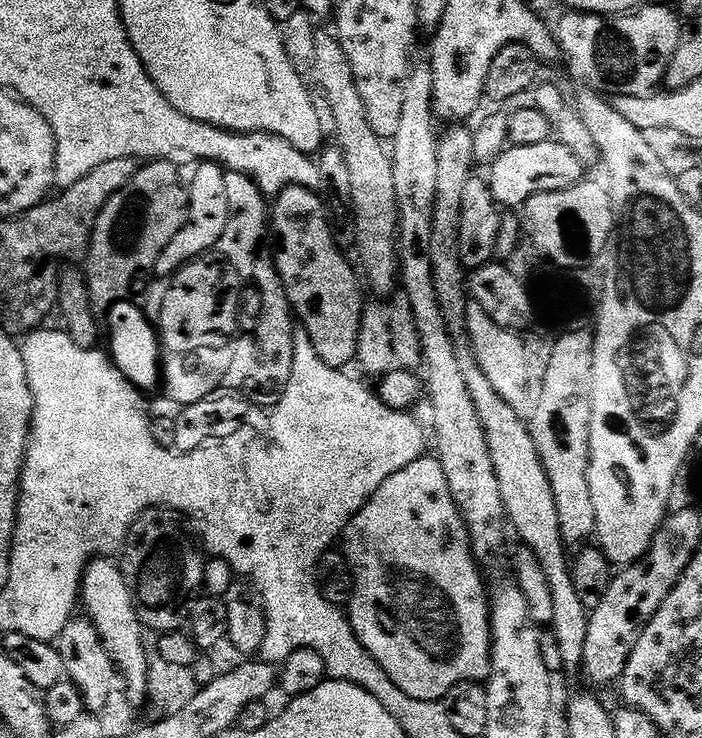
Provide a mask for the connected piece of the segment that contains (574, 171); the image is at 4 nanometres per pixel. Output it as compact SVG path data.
M556 138L538 142L538 146L509 146L490 166L490 187L497 205L505 209L523 206L539 192L558 192L585 179L586 167L567 146Z

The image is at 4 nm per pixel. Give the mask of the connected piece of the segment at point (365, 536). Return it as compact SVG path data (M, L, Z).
M423 455L419 460L412 462L405 469L398 470L396 474L384 481L378 487L377 492L366 501L349 522L342 535L343 544L342 553L352 572L352 597L346 605L346 615L351 620L354 634L360 639L362 646L374 657L378 666L382 666L382 670L386 670L386 674L390 674L390 678L394 682L394 686L398 686L398 690L410 694L410 698L440 702L454 686L487 681L492 666L490 592L486 584L484 588L484 580L480 577L482 568L477 564L475 556L472 555L472 540L468 536L468 528L450 494L446 474L435 455Z

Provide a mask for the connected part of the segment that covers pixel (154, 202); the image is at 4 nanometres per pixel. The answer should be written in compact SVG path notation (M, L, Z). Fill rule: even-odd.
M154 160L145 163L143 166L137 167L134 178L130 178L130 182L126 182L126 186L122 186L122 190L118 190L111 198L106 202L106 206L100 210L99 216L96 217L96 225L92 227L92 244L88 248L88 254L86 257L86 277L89 288L89 298L92 303L92 308L95 313L99 314L105 305L109 304L109 301L115 299L122 299L127 293L133 291L137 287L136 279L139 278L143 272L151 273L158 262L159 255L166 250L167 246L171 244L175 236L183 229L184 224L188 218L188 193L189 189L186 187L185 181L180 181L180 172L175 168L175 163L172 160Z

